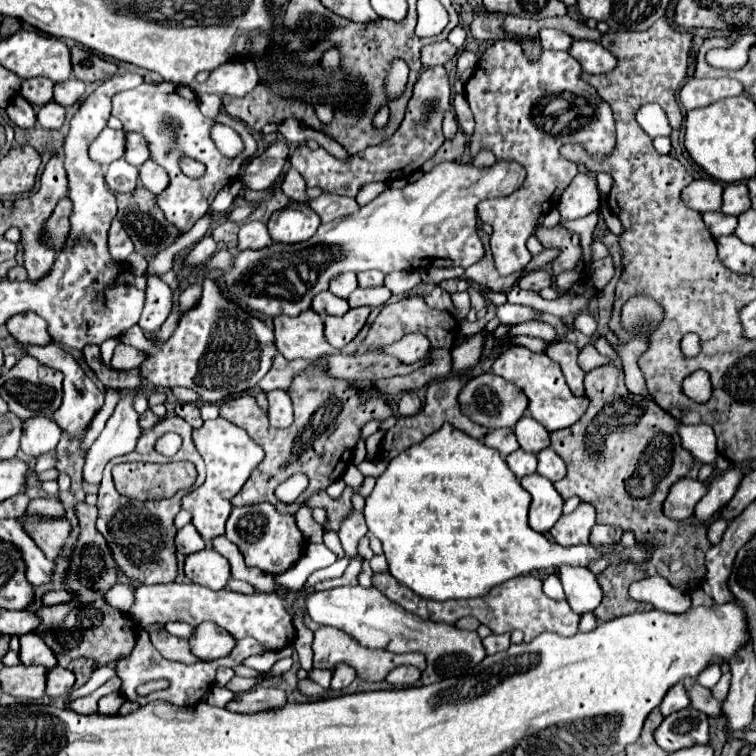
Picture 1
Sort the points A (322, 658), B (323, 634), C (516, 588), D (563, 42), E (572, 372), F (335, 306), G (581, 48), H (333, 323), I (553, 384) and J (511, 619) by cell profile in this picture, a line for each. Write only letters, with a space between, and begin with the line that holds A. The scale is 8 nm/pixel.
A B
C J
D
E
F
G
H
I

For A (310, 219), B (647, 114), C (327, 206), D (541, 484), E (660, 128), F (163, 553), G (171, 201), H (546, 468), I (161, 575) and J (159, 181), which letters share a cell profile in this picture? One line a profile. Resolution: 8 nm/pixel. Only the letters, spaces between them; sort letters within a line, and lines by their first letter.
A
B E
C
D
F I
G
H
J

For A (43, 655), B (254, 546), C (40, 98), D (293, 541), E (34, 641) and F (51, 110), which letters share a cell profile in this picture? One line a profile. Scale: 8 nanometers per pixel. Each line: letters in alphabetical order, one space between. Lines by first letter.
A E
B D
C
F

